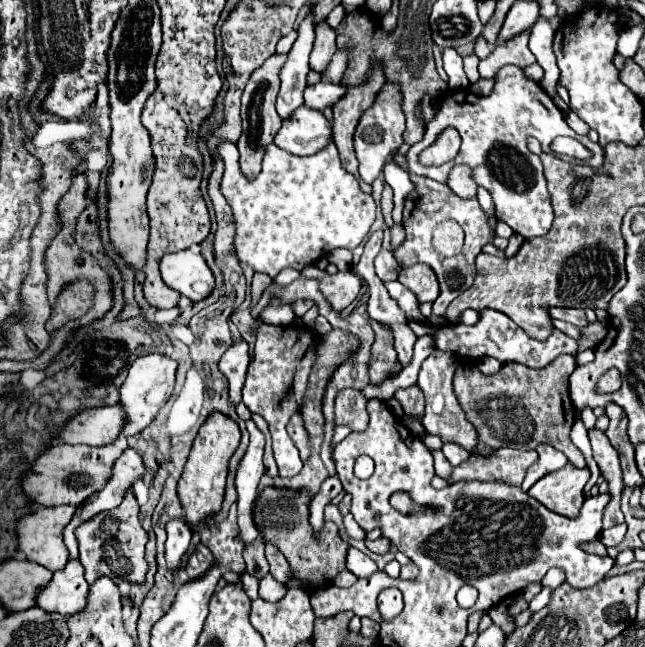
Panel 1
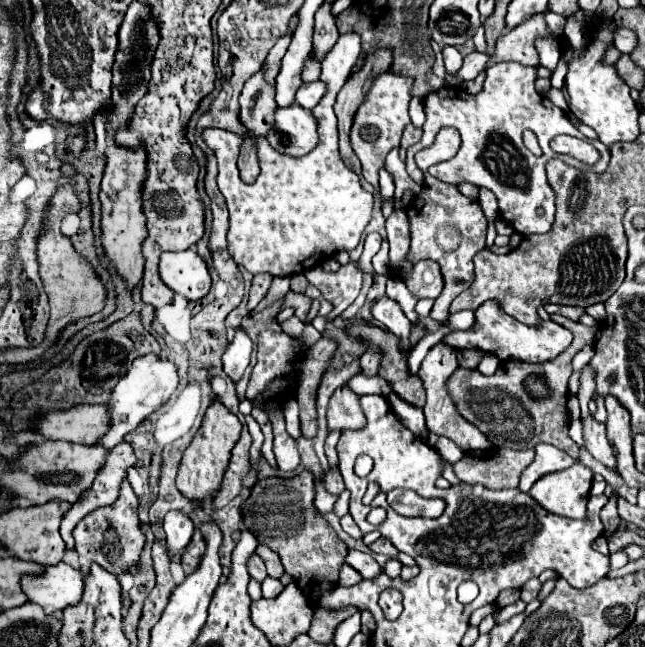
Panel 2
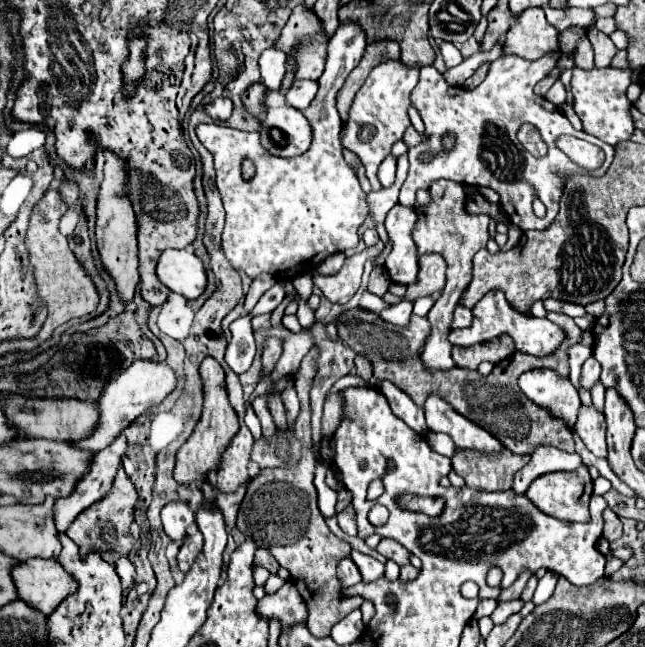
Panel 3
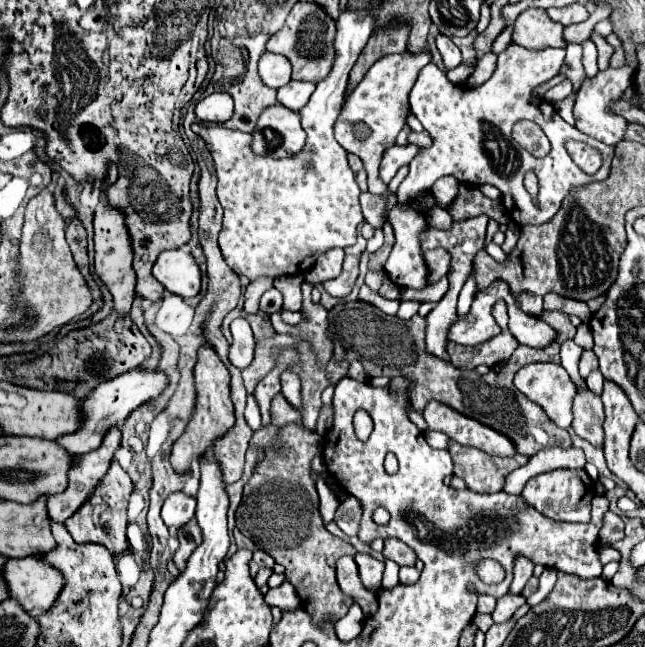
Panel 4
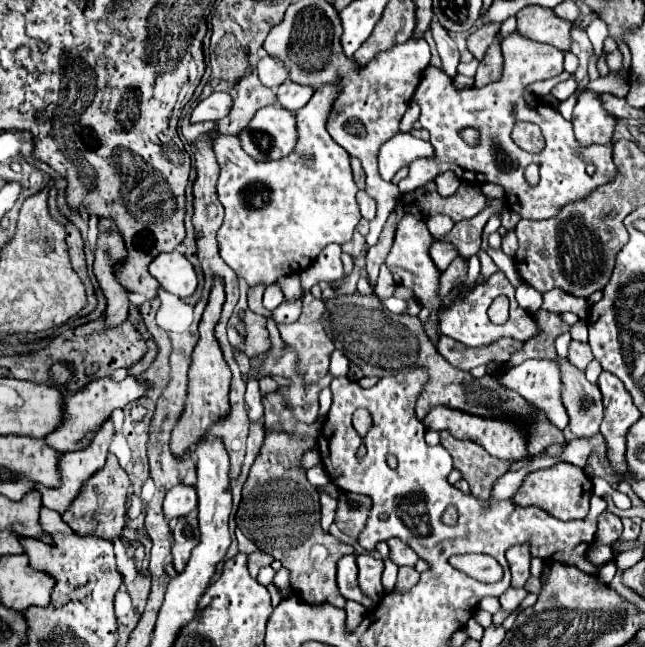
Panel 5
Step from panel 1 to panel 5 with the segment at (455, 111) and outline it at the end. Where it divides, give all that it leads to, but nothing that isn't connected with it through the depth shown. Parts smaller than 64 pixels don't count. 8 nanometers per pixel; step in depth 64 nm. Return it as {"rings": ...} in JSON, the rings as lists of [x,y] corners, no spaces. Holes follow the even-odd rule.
{"rings":[[[514,32],[502,42],[502,58],[504,68],[500,80],[482,88],[456,90],[452,78],[446,76],[440,68],[428,66],[424,70],[422,80],[414,92],[414,102],[420,106],[418,122],[430,132],[434,154],[424,160],[414,160],[408,166],[408,176],[398,184],[400,194],[414,192],[414,188],[422,188],[422,184],[428,184],[442,172],[452,170],[464,182],[492,182],[502,186],[506,192],[504,200],[508,210],[514,210],[516,214],[520,214],[520,218],[546,220],[556,216],[564,204],[582,200],[594,190],[594,186],[602,186],[616,176],[612,146],[572,146],[572,142],[576,142],[572,122],[564,120],[560,112],[552,110],[542,98],[536,98],[528,90],[528,84],[552,78],[564,71],[564,52],[550,44],[522,38],[518,32]],[[516,120],[528,120],[540,126],[546,138],[546,148],[540,154],[524,152],[514,144],[510,132]],[[464,128],[474,128],[480,132],[476,146],[470,146],[462,140],[460,130]],[[530,162],[538,164],[540,168],[540,182],[534,188],[524,180],[524,168]],[[588,162],[596,164],[596,172],[592,176],[588,176],[584,170]]]}

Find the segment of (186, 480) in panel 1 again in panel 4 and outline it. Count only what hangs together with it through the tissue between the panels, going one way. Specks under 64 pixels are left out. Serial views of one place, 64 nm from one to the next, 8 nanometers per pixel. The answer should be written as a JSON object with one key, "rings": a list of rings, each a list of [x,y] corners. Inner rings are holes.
{"rings":[[[202,346],[198,352],[198,362],[194,368],[194,376],[196,376],[196,412],[192,416],[192,420],[186,426],[186,432],[182,434],[182,438],[178,440],[178,444],[174,444],[172,448],[172,468],[180,474],[186,474],[192,470],[192,462],[202,458],[202,454],[206,454],[214,442],[218,440],[218,436],[224,436],[232,426],[234,426],[234,408],[232,408],[232,400],[230,400],[230,372],[226,370],[226,366],[220,362],[220,358],[216,356],[216,352],[210,346]]]}

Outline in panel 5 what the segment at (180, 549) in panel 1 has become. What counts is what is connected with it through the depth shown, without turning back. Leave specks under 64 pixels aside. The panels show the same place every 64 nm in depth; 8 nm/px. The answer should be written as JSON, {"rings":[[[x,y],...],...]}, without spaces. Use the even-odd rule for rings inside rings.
{"rings":[[[174,486],[164,498],[164,518],[176,520],[188,516],[196,508],[196,492],[190,486]]]}

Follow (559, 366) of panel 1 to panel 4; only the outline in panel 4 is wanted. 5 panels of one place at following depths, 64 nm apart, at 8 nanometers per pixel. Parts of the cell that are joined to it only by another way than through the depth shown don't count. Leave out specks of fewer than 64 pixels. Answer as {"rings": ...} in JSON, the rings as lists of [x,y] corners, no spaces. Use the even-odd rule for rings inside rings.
{"rings":[[[340,302],[328,314],[328,322],[330,322],[328,328],[340,340],[342,348],[346,348],[354,358],[358,358],[364,364],[366,372],[372,378],[374,376],[388,376],[388,378],[406,376],[412,384],[410,396],[412,396],[412,406],[416,410],[424,410],[424,406],[430,400],[438,400],[442,404],[448,404],[456,412],[468,418],[474,418],[480,424],[494,428],[496,432],[502,432],[504,436],[510,436],[510,440],[514,440],[516,452],[524,456],[534,456],[538,450],[548,446],[560,446],[560,448],[572,446],[570,434],[560,430],[556,424],[552,424],[546,412],[538,404],[530,402],[524,394],[518,394],[518,390],[512,384],[514,374],[526,364],[534,364],[534,362],[560,364],[560,344],[566,340],[572,340],[576,334],[576,326],[572,326],[568,314],[542,312],[540,318],[552,324],[552,328],[558,332],[558,338],[544,350],[518,346],[510,356],[510,360],[490,368],[490,372],[486,374],[486,390],[482,388],[484,382],[476,370],[460,370],[460,368],[454,368],[450,362],[444,362],[440,358],[426,354],[426,344],[424,344],[426,320],[418,314],[412,316],[408,322],[402,322],[400,318],[388,316],[364,302],[354,302],[354,304]]]}

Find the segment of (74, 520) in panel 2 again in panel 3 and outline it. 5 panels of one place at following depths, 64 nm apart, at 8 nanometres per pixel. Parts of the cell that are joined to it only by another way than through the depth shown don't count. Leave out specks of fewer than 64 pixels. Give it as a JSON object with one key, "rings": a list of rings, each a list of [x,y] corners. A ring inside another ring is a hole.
{"rings":[[[120,434],[112,446],[100,450],[94,456],[94,460],[90,464],[90,472],[86,474],[84,480],[78,482],[76,490],[68,498],[56,500],[54,518],[56,518],[58,532],[66,532],[66,528],[76,520],[76,516],[80,512],[84,512],[86,508],[90,508],[98,500],[106,498],[106,494],[112,488],[114,476],[116,476],[118,468],[122,466],[122,458],[126,454],[126,448],[128,448],[126,436]]]}

